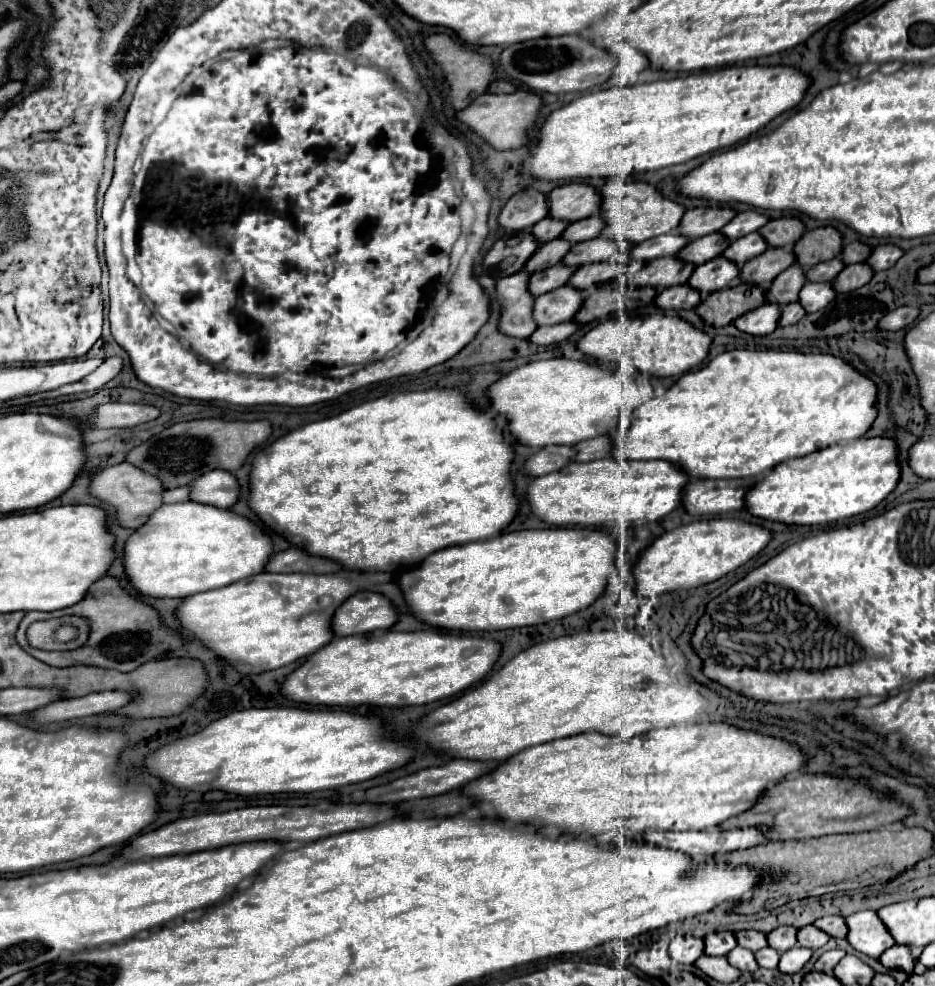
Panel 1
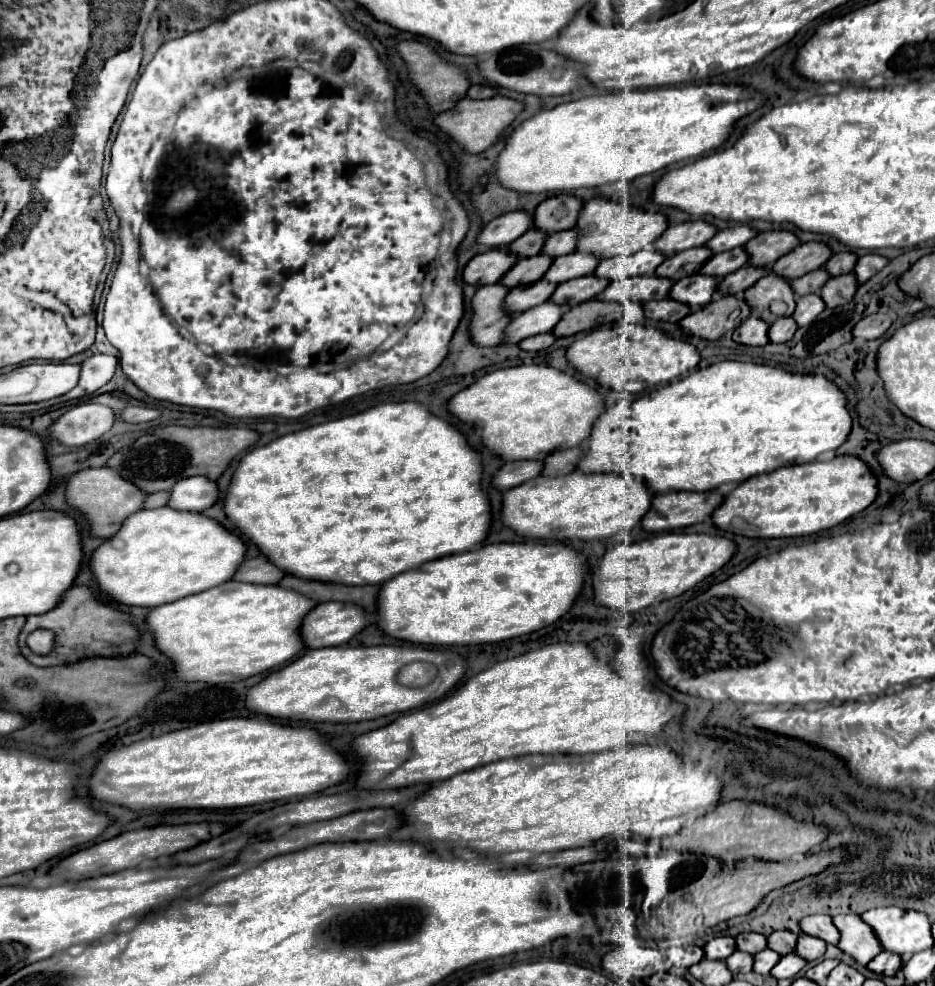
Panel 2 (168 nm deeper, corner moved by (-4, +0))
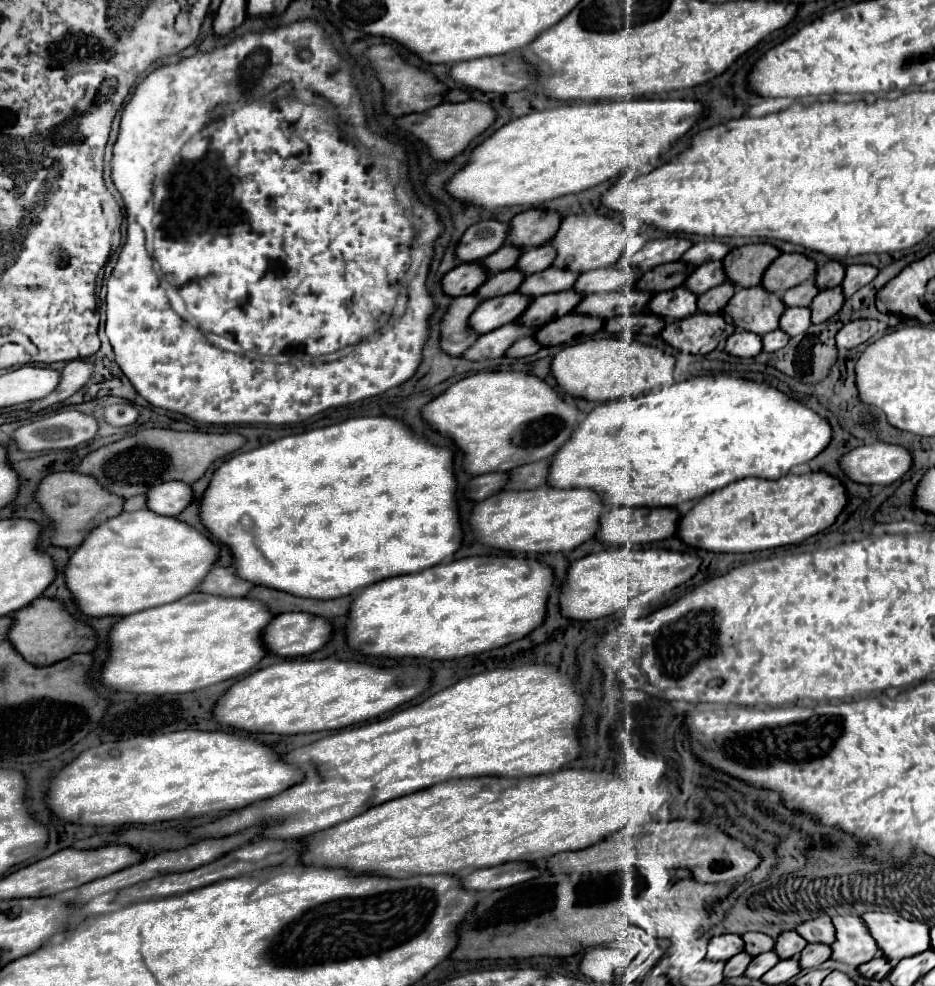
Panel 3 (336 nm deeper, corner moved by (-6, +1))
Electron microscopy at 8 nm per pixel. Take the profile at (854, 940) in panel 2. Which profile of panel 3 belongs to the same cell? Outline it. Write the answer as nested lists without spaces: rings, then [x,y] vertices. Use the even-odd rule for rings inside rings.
[[[835,916],[833,924],[837,930],[837,938],[831,944],[831,958],[845,964],[861,966],[879,954],[877,942],[859,916]]]

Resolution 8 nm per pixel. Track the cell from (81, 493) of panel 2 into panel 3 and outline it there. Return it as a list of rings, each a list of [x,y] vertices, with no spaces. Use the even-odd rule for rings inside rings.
[[[57,472],[49,474],[37,488],[37,502],[43,506],[47,516],[55,522],[55,536],[53,544],[63,548],[77,548],[77,544],[83,544],[85,536],[91,534],[99,524],[103,524],[107,518],[119,516],[123,512],[125,500],[105,488],[87,474],[79,472]]]

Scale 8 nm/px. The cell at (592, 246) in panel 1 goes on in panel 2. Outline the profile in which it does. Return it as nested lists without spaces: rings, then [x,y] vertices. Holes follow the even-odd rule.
[[[569,253],[565,257],[553,259],[551,269],[547,269],[543,279],[551,281],[553,285],[559,285],[563,281],[591,275],[597,265],[599,265],[599,259],[591,253]]]

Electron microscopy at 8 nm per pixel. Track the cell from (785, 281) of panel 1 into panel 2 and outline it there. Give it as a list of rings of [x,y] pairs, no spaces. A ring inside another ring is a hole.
[[[769,273],[767,277],[761,277],[755,285],[751,285],[751,289],[743,293],[743,299],[747,301],[747,305],[751,305],[751,311],[757,313],[767,323],[773,323],[777,319],[769,311],[769,303],[773,299],[781,299],[787,303],[789,307],[787,315],[791,315],[795,309],[795,295],[791,285],[785,279],[777,277],[775,273]]]

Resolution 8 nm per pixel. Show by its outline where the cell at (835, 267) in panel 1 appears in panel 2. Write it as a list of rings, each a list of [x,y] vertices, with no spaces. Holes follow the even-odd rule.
[[[821,267],[821,269],[817,269],[817,271],[811,271],[811,273],[803,275],[803,277],[799,277],[799,279],[793,279],[793,281],[791,281],[791,289],[793,289],[793,293],[795,293],[797,297],[803,297],[803,295],[807,295],[807,293],[819,293],[827,279],[829,279],[829,275],[827,275],[827,271]]]

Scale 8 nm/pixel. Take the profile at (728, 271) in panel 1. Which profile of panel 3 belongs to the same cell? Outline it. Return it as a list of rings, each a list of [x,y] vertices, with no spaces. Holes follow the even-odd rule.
[[[673,288],[667,292],[659,292],[649,302],[651,312],[661,312],[661,316],[669,318],[681,318],[689,316],[697,310],[697,294],[693,294],[689,288]]]

